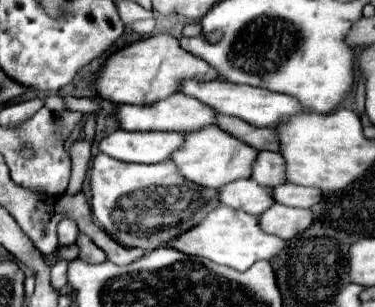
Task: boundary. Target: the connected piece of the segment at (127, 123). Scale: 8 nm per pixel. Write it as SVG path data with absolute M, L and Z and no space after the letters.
M172 94L170 98L152 102L152 104L142 104L142 106L132 106L132 104L118 104L116 106L116 116L114 120L122 130L174 130L174 132L190 132L198 130L204 126L214 124L216 112L210 110L206 104L198 102L196 98L190 98L186 94Z

